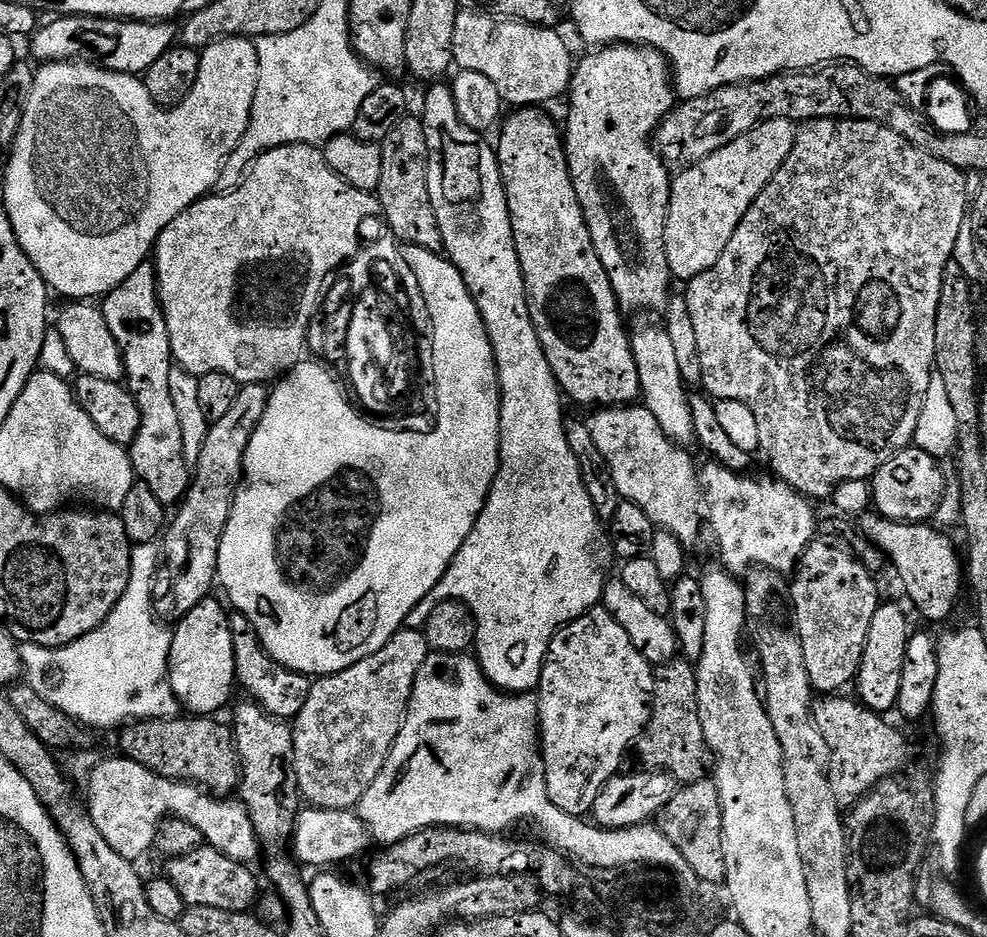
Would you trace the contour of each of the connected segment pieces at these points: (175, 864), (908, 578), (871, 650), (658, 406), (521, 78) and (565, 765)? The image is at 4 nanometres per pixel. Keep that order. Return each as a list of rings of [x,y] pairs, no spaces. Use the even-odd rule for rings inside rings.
[[[205,844],[198,850],[184,856],[171,857],[165,864],[165,875],[178,886],[183,902],[187,907],[209,906],[216,910],[228,910],[230,913],[251,911],[260,896],[258,882],[252,868],[237,864],[226,858],[216,848]]]
[[[869,510],[859,517],[858,527],[884,552],[887,563],[896,571],[909,602],[926,619],[944,620],[955,610],[956,603],[960,600],[960,591],[965,591],[966,588],[966,568],[961,553],[960,556],[956,553],[947,531],[928,522],[903,524],[897,520],[887,520],[875,510]]]
[[[881,602],[870,621],[870,634],[866,634],[866,650],[862,654],[860,672],[854,681],[855,695],[865,708],[881,714],[891,713],[898,702],[898,689],[902,686],[902,662],[906,662],[906,646],[910,627],[908,616],[896,604]]]
[[[644,324],[630,336],[634,362],[638,366],[638,382],[643,407],[654,414],[658,426],[662,426],[662,434],[676,444],[688,446],[696,439],[694,418],[690,418],[690,392],[678,370],[678,361],[674,345],[670,343],[670,334],[659,324]]]
[[[461,10],[458,22],[454,22],[454,46],[452,58],[459,71],[484,74],[498,88],[505,105],[516,108],[548,106],[551,100],[565,95],[572,82],[574,59],[568,44],[559,36],[556,28],[542,28],[539,24],[524,24],[520,20],[501,18],[479,10]]]
[[[603,606],[591,608],[589,612],[582,614],[569,624],[565,624],[557,632],[550,642],[548,653],[542,666],[538,699],[540,701],[540,751],[544,753],[546,794],[550,798],[550,802],[554,806],[558,806],[558,810],[581,818],[587,817],[591,813],[594,802],[598,802],[598,794],[602,794],[608,779],[621,771],[620,763],[624,760],[624,751],[631,744],[633,747],[639,741],[641,732],[648,725],[648,720],[652,716],[652,694],[655,690],[656,678],[653,665],[648,664],[646,658],[642,658],[642,654],[638,654],[638,649],[634,647],[634,642],[630,642],[630,634],[626,634],[626,630],[622,630],[622,626],[618,626],[618,622],[614,622],[614,618]]]

